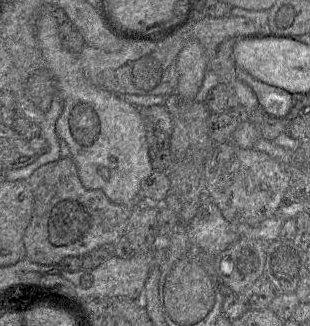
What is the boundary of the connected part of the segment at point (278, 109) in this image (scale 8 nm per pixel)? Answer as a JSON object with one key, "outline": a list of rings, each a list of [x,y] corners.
{"outline":[[[235,65],[235,75],[247,84],[257,97],[259,106],[267,115],[285,119],[293,106],[292,94],[284,89],[268,85]]]}

